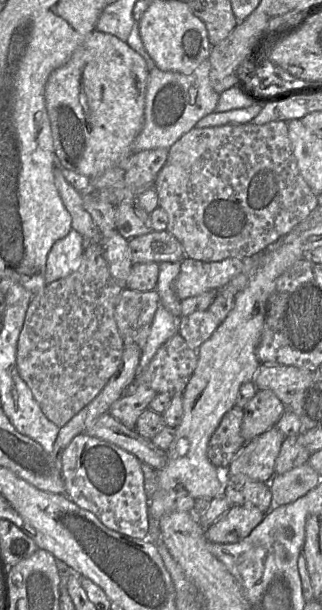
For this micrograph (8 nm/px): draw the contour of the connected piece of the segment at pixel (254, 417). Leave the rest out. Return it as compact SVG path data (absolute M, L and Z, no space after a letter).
M258 389L243 408L241 435L245 443L275 426L284 411L284 403L273 391Z

